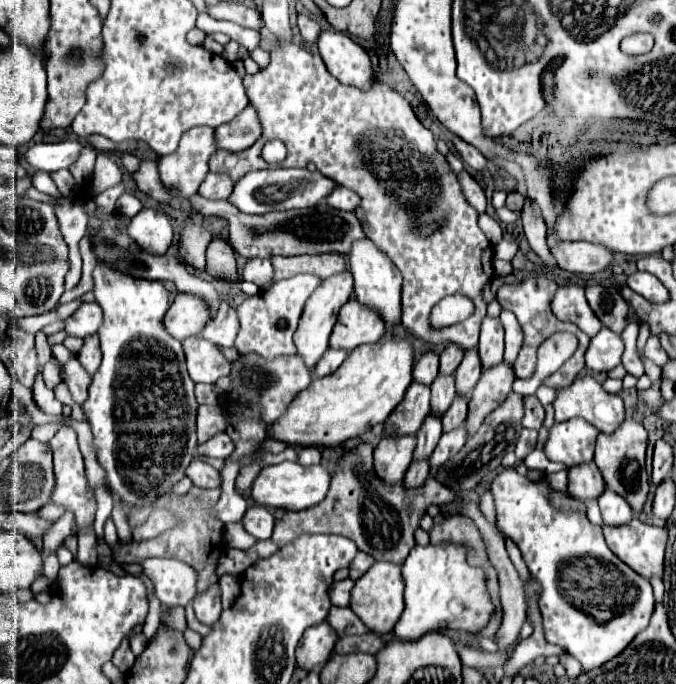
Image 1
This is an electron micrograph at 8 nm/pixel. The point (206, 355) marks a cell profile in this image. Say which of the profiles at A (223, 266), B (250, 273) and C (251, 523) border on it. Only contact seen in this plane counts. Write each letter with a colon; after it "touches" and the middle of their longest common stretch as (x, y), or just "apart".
A: apart
B: apart
C: apart

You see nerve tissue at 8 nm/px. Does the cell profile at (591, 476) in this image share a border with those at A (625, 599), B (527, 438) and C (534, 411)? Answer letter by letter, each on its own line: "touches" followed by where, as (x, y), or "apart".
A: touches (567, 480)
B: apart
C: apart

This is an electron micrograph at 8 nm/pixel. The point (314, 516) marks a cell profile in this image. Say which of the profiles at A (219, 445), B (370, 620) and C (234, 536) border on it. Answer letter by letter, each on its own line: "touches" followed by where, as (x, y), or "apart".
A: apart
B: touches (388, 561)
C: touches (242, 549)

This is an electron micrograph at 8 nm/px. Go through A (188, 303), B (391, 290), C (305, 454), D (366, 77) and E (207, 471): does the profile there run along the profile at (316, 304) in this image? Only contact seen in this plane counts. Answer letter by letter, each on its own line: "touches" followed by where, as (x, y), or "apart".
A: apart
B: touches (353, 280)
C: apart
D: apart
E: apart

